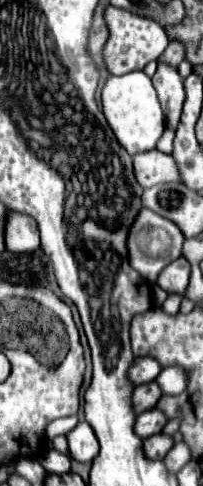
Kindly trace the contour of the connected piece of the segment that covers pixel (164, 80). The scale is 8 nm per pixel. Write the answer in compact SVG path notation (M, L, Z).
M158 62L158 70L152 76L152 82L156 86L156 92L160 96L160 104L164 108L166 118L166 130L158 142L158 148L166 154L172 152L172 140L174 140L174 132L180 120L180 112L182 112L182 104L186 98L184 92L184 80L178 72L178 68L170 66L168 62Z

